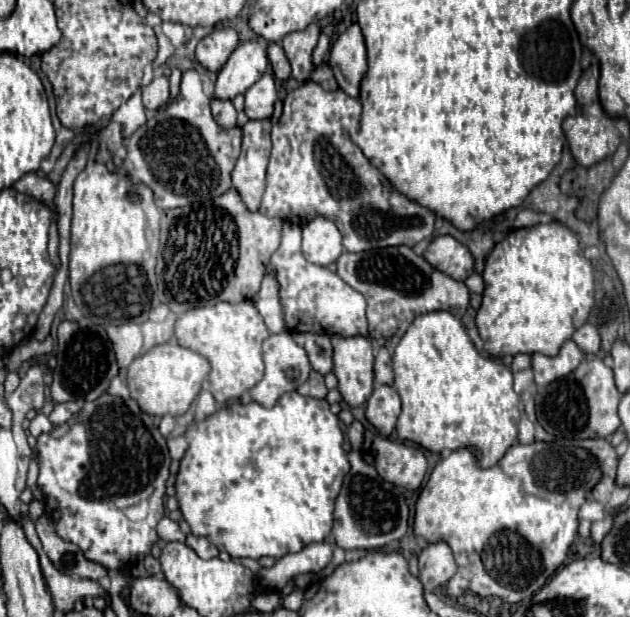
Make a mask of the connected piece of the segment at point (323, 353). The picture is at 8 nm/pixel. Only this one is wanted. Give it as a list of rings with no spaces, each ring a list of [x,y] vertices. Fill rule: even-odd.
[[[291,333],[293,341],[303,345],[307,351],[307,357],[311,361],[311,367],[319,371],[321,375],[329,373],[333,369],[333,347],[331,339],[325,333]]]

